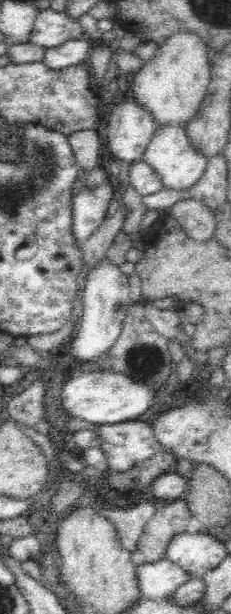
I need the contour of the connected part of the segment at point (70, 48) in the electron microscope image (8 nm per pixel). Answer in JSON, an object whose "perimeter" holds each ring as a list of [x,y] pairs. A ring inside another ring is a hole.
{"perimeter":[[[84,35],[46,49],[41,62],[50,69],[62,69],[88,60],[88,51],[90,51],[90,39]]]}

